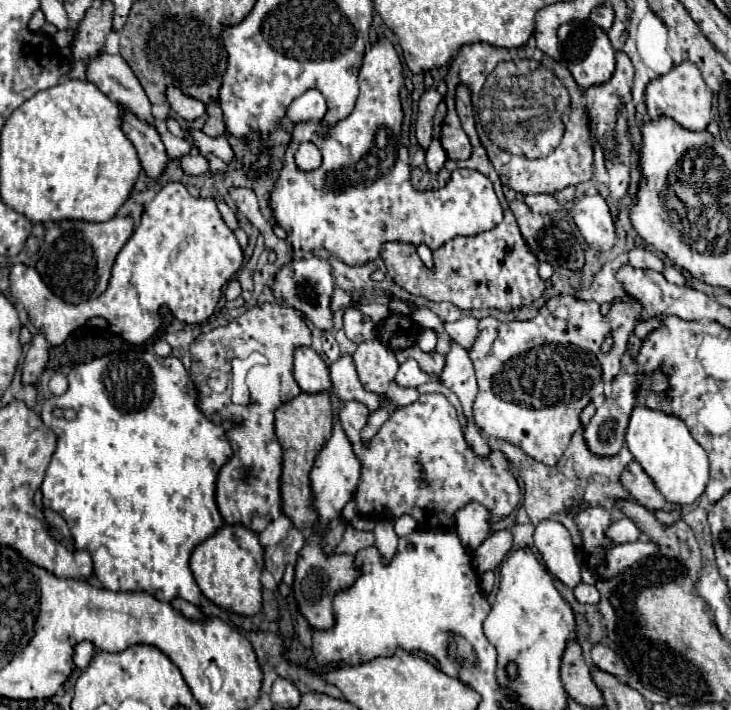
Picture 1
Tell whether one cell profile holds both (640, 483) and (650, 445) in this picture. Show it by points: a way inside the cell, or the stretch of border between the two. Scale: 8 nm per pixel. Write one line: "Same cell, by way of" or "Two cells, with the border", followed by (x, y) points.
Two cells, with the border (635, 461), (642, 466), (644, 472), (654, 481), (656, 488), (660, 490), (664, 498), (668, 502), (673, 502), (673, 505), (680, 507)

